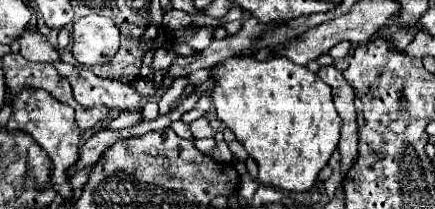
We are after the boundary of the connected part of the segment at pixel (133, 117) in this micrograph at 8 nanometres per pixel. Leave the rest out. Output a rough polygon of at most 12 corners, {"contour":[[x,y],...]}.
{"contour":[[141,107],[119,113],[107,129],[127,129],[141,121]]}

